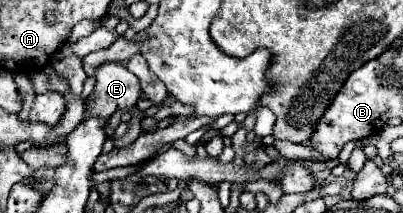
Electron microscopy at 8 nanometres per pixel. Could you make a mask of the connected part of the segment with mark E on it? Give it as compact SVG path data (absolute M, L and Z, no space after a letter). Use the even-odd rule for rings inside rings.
M106 62L96 70L96 86L94 86L94 92L90 96L90 98L94 98L94 102L88 104L84 114L86 116L100 116L102 124L106 124L110 114L136 106L140 92L142 90L140 90L140 84L138 84L138 76L134 76L122 62Z

